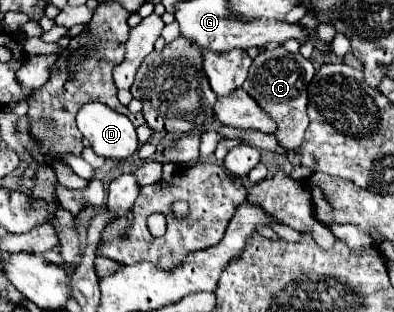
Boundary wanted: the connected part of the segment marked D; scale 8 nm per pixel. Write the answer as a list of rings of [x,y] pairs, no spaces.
[[[87,102],[87,104],[83,104],[79,108],[79,112],[77,112],[77,128],[89,140],[95,154],[111,158],[111,160],[125,160],[125,158],[133,156],[137,152],[137,148],[139,148],[135,126],[131,124],[131,120],[127,116],[111,110],[109,106],[101,104],[101,102]]]

